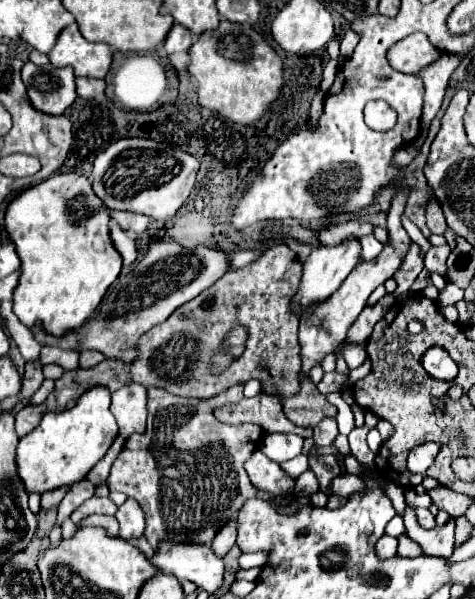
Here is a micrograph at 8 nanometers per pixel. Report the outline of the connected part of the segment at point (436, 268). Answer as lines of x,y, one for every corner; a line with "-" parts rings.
443,244
443,246
433,246
429,252
427,252
427,256
425,256
425,268
429,270
429,272
437,272
439,276
443,276
447,282
449,282
449,278
447,278
447,256
449,256
449,252
451,252
451,248
449,248
449,244

